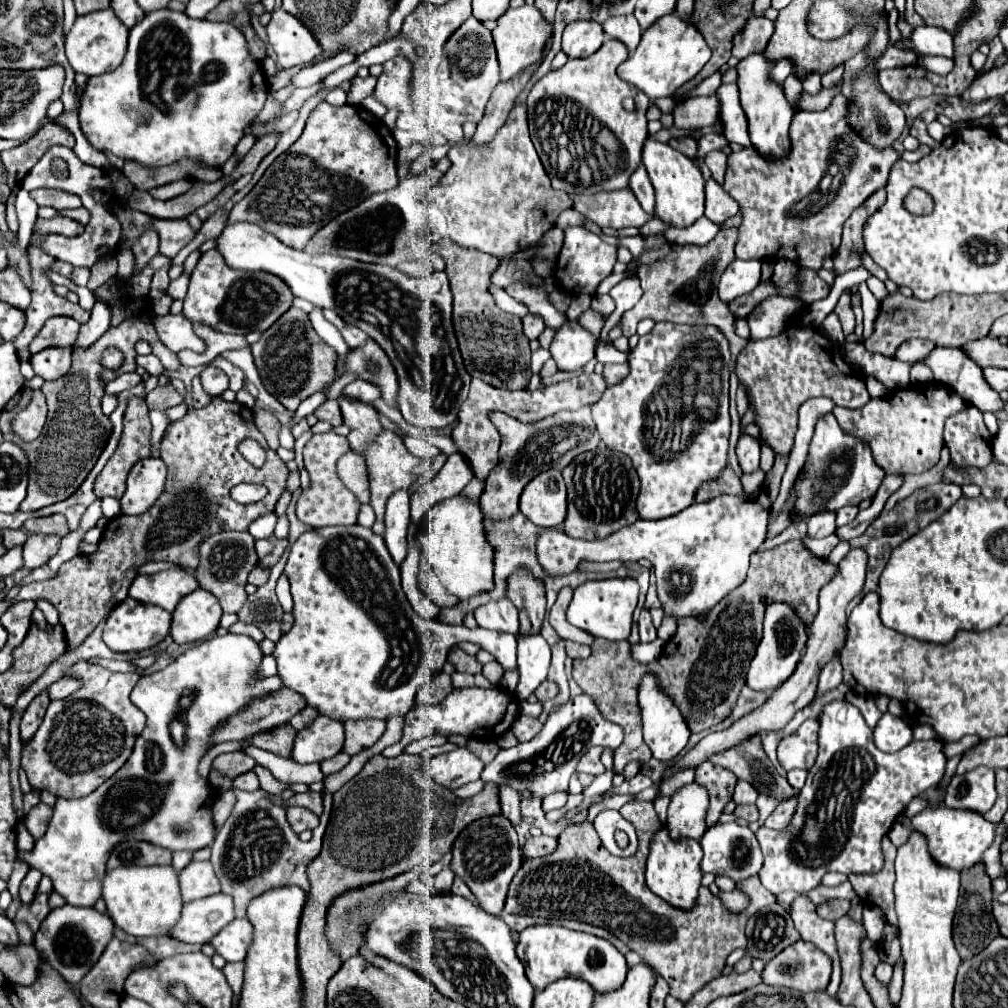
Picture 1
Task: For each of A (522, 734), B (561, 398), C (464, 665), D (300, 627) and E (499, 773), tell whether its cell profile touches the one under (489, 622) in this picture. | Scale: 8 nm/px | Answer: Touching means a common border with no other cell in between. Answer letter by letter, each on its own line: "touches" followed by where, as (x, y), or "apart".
A: apart
B: apart
C: apart
D: touches (497, 631)
E: apart

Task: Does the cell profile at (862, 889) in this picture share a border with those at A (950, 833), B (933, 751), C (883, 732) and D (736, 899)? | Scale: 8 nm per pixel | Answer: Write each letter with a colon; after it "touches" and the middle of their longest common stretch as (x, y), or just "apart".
A: touches (891, 841)
B: touches (882, 864)
C: apart
D: apart

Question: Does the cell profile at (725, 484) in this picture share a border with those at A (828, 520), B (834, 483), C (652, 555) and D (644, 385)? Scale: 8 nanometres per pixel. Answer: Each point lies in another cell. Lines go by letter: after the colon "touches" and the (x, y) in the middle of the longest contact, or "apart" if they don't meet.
A: apart
B: apart
C: touches (719, 495)
D: touches (708, 482)

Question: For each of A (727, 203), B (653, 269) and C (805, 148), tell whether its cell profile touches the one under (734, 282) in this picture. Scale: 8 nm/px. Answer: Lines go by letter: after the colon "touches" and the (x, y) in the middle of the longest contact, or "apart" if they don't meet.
A: apart
B: touches (718, 282)
C: touches (748, 259)

